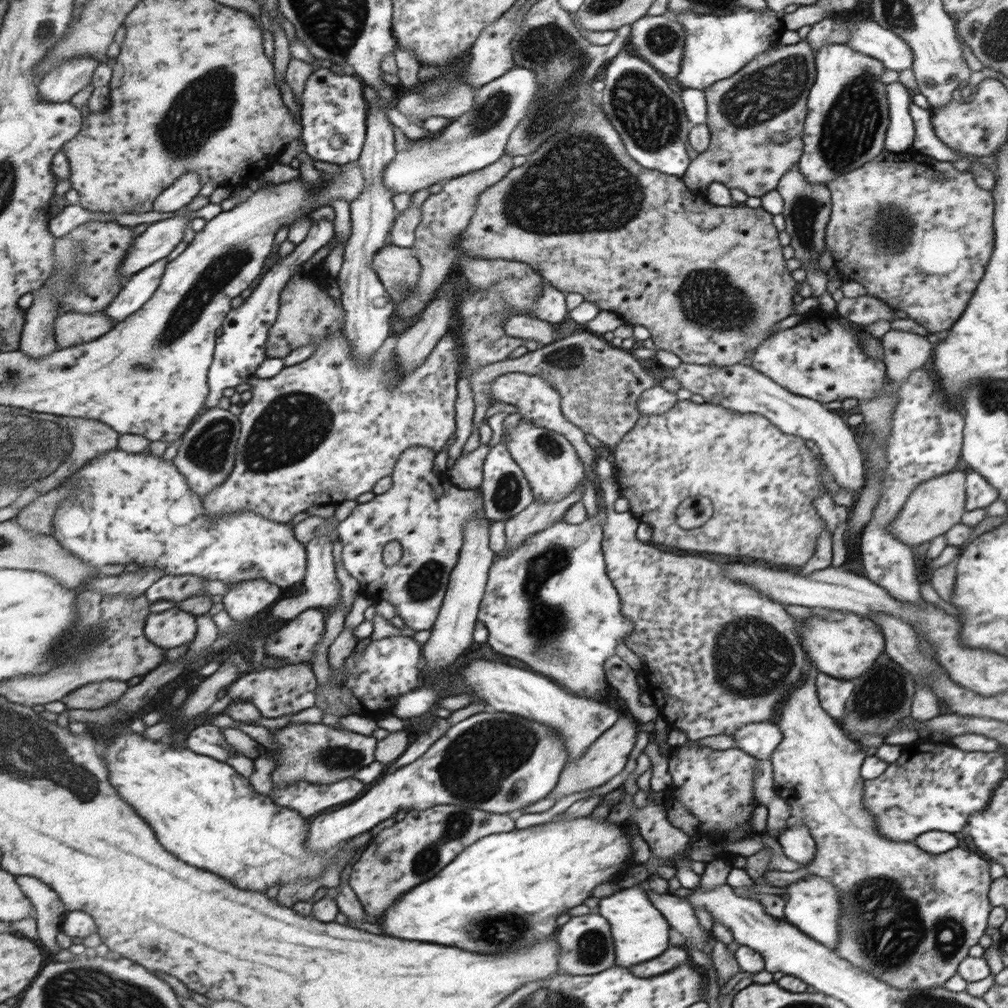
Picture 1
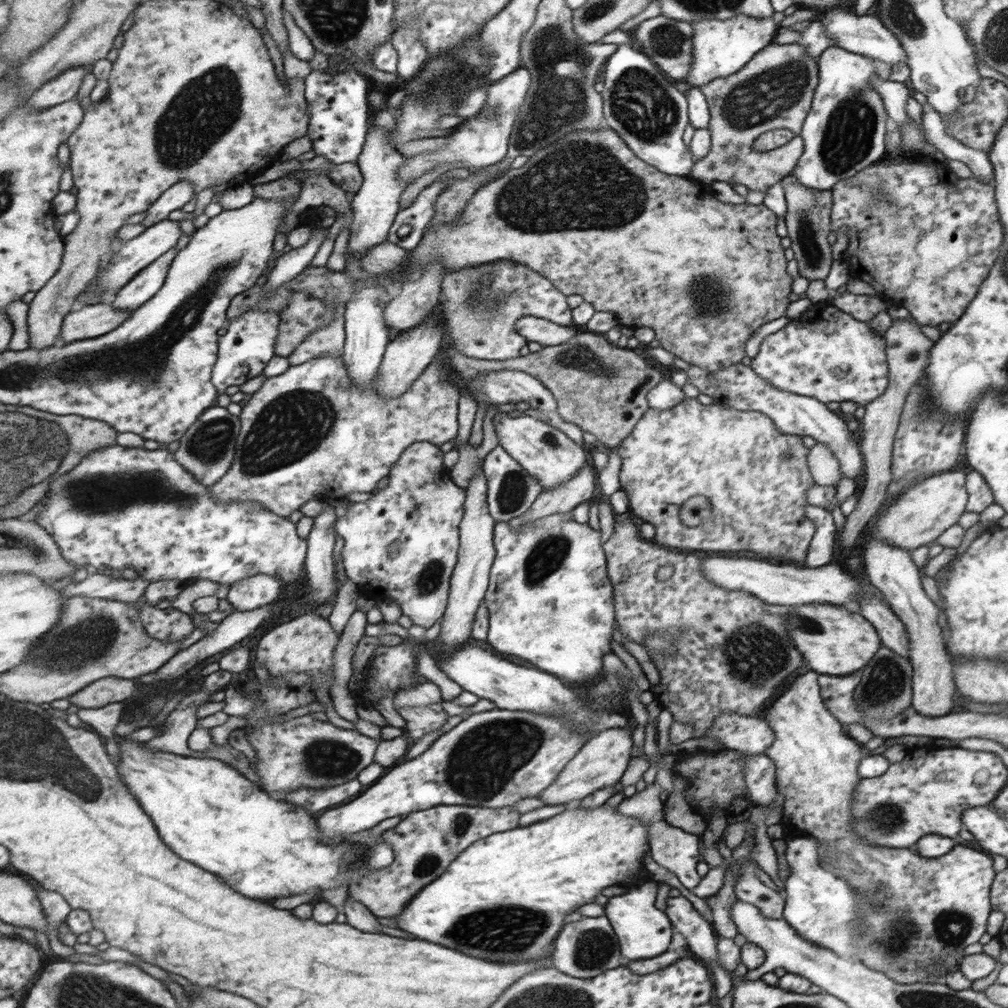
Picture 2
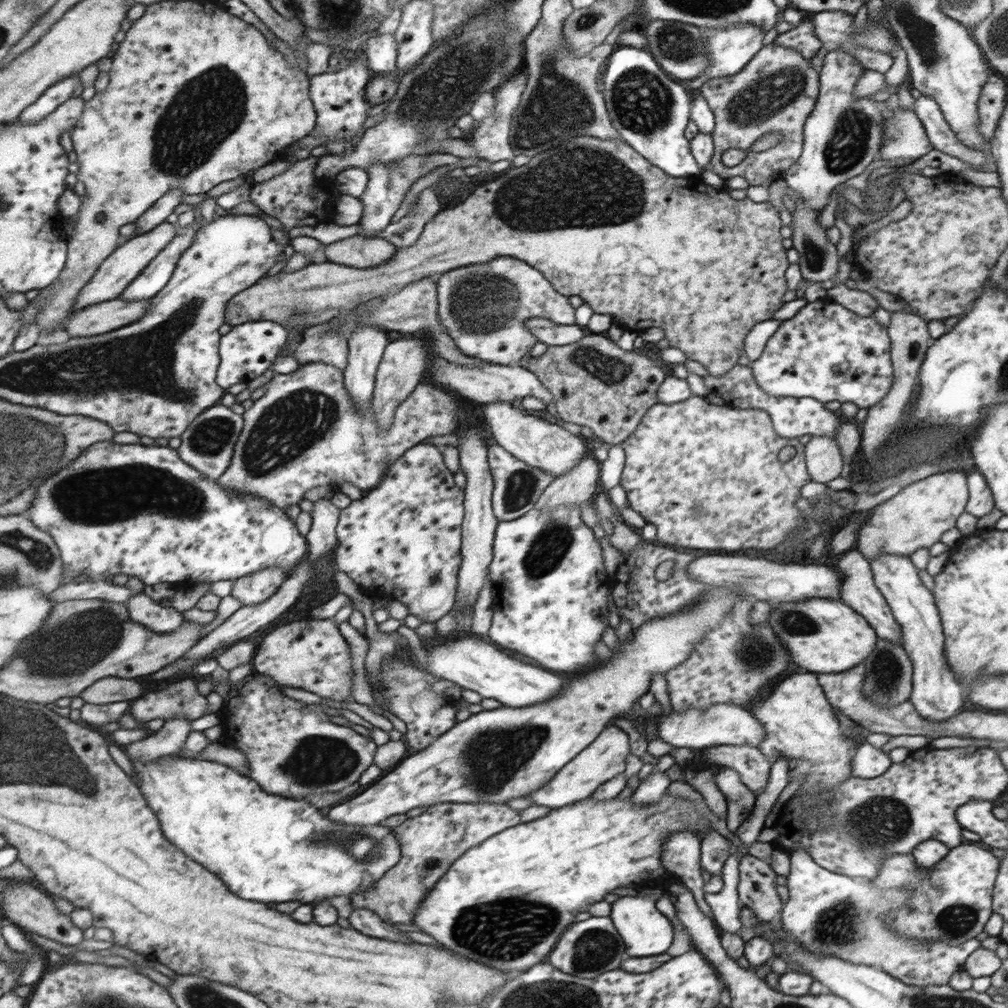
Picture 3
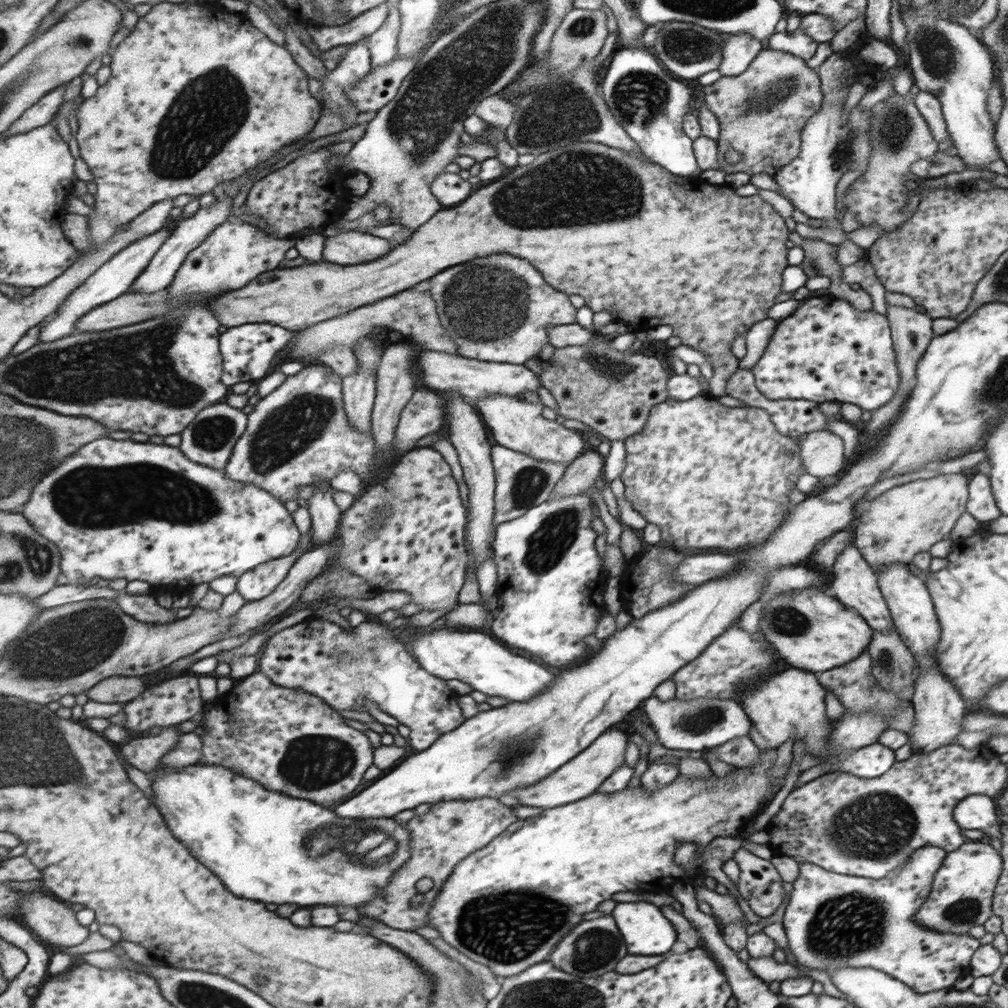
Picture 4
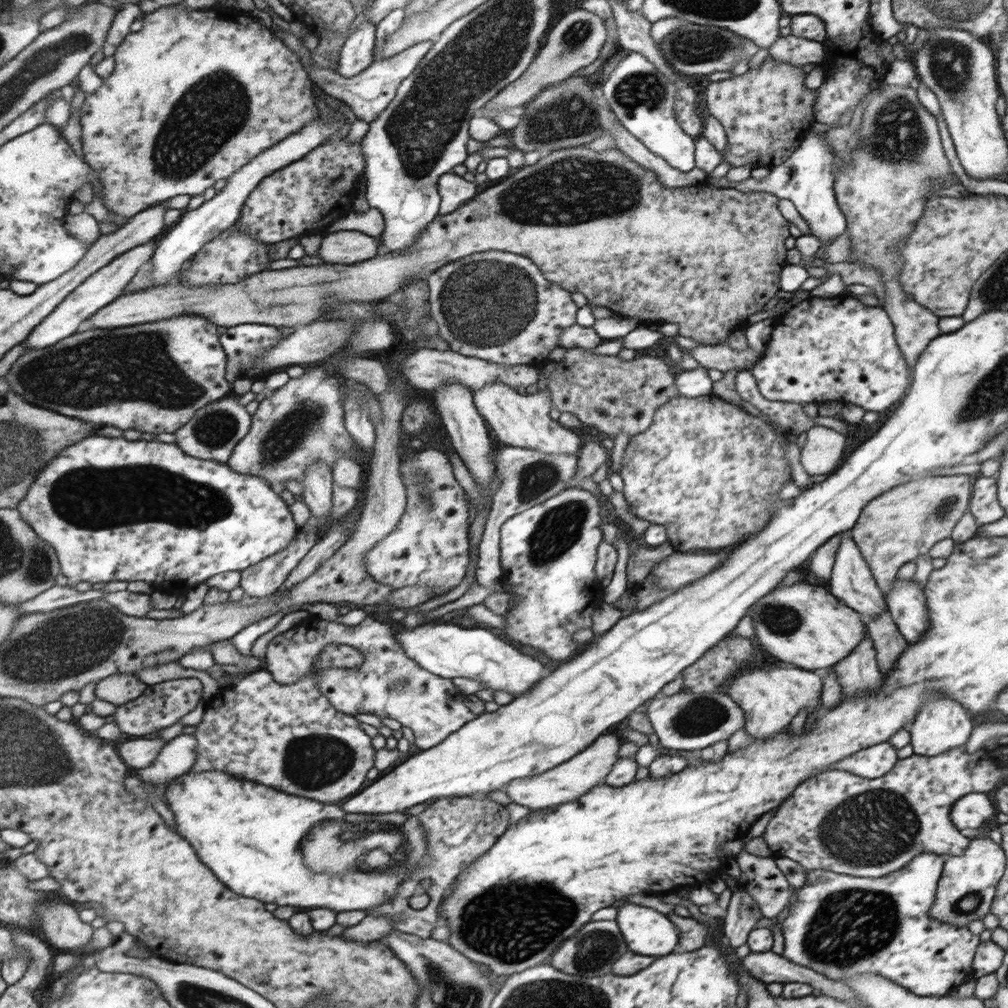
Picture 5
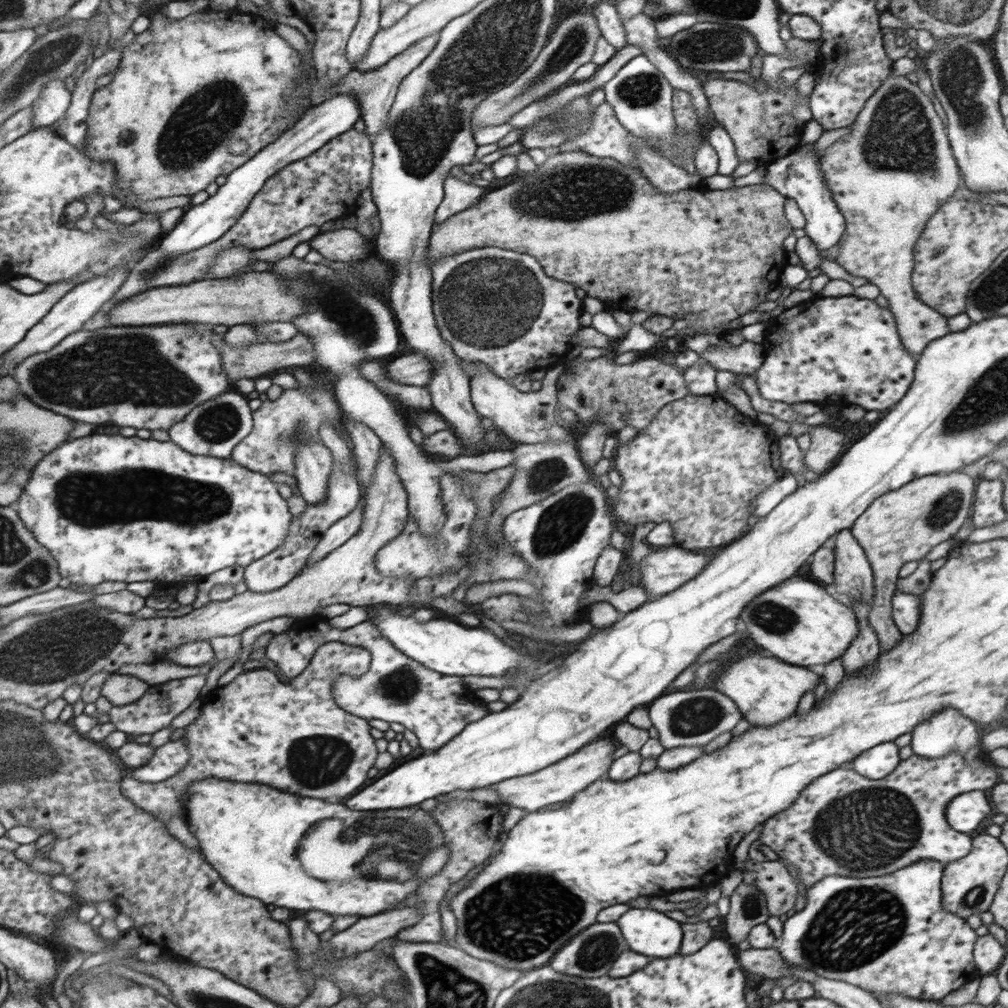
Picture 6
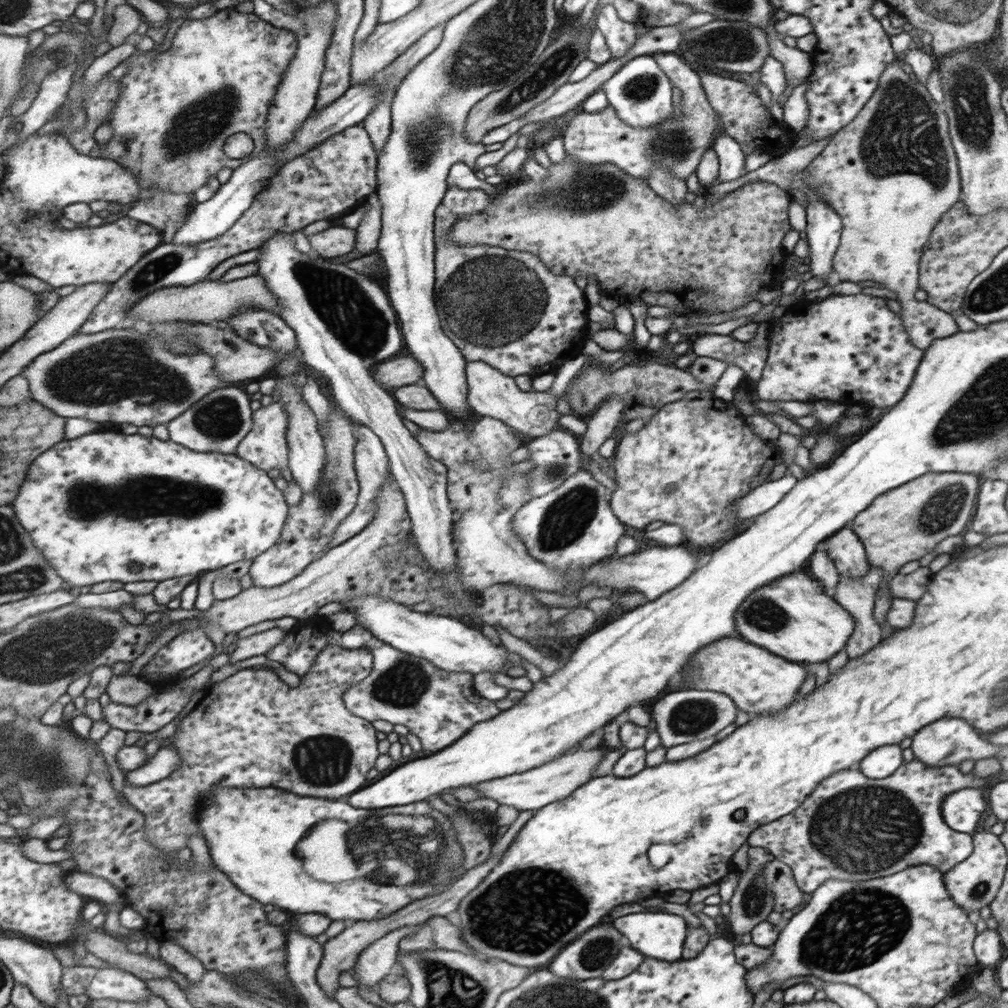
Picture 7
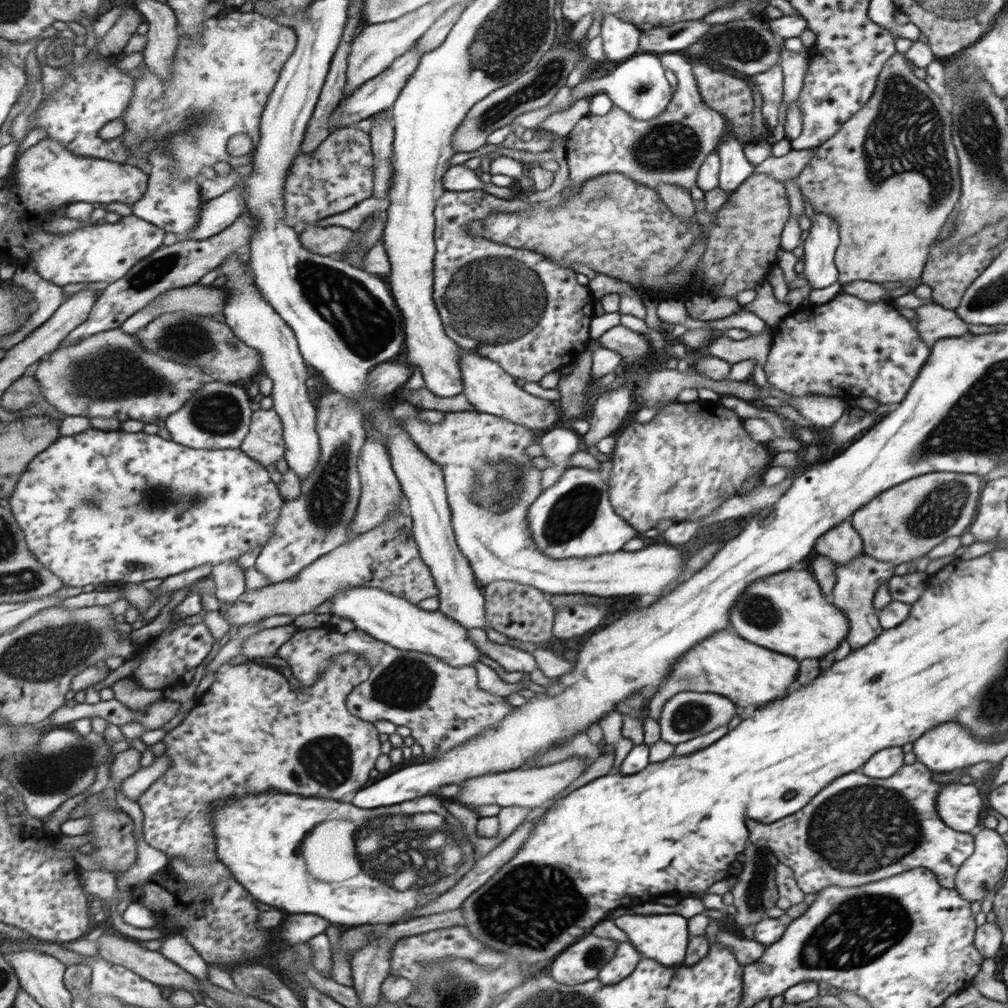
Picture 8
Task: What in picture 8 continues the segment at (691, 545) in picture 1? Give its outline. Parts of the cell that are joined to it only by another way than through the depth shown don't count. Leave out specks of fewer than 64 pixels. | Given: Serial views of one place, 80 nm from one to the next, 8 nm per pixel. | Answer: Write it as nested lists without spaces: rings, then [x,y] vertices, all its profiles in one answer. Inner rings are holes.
[[[718,400],[669,403],[652,415],[649,422],[629,423],[614,441],[612,453],[609,454],[611,469],[607,473],[609,498],[613,498],[617,514],[621,514],[625,522],[637,526],[637,531],[641,530],[641,533],[653,530],[659,520],[691,522],[703,518],[727,498],[740,494],[749,477],[762,466],[770,466],[774,457],[764,443],[751,440],[742,427],[741,419]]]

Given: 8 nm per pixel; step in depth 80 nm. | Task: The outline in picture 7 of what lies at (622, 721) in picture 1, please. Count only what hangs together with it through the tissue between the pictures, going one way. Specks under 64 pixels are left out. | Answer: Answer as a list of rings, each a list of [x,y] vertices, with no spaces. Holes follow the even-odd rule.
[[[603,745],[592,749],[583,747],[581,750],[573,752],[573,754],[564,754],[556,760],[537,768],[526,770],[526,772],[480,782],[480,784],[475,786],[475,790],[483,792],[483,798],[492,798],[499,805],[512,806],[520,811],[539,810],[552,802],[564,800],[574,790],[592,780],[598,764],[600,764],[601,759],[607,752],[609,752],[609,748]]]

